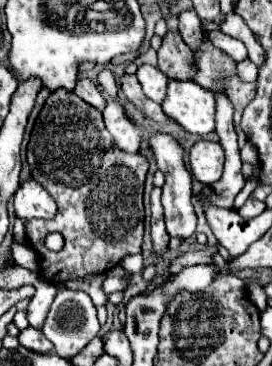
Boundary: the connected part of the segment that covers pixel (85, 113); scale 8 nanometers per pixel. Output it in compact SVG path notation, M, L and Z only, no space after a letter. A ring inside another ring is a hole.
M65 88L55 90L45 100L45 106L33 126L31 140L27 144L27 164L33 180L39 180L39 184L57 200L59 206L59 212L53 220L35 219L25 223L26 234L31 240L31 246L39 254L41 274L47 278L47 282L63 284L79 276L83 278L87 274L103 274L115 268L127 254L141 252L145 218L143 188L149 162L143 154L129 154L121 148L115 148L115 142L103 124L101 110L91 108L91 104ZM51 232L59 232L65 238L65 246L59 252L47 250L43 242Z

